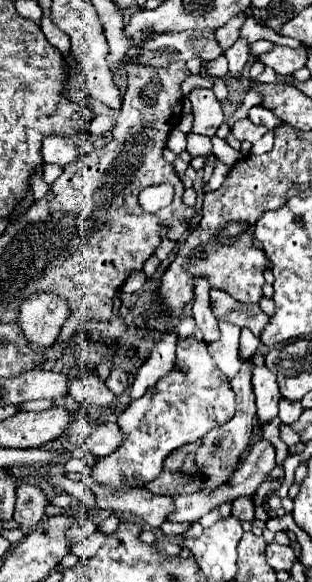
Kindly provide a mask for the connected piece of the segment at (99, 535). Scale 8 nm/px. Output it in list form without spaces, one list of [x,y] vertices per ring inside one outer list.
[[[96,531],[96,533],[92,533],[90,537],[86,537],[84,541],[76,543],[71,553],[76,555],[80,560],[90,559],[92,555],[95,555],[96,551],[100,549],[100,545],[106,543],[106,539],[108,539],[106,533]]]

